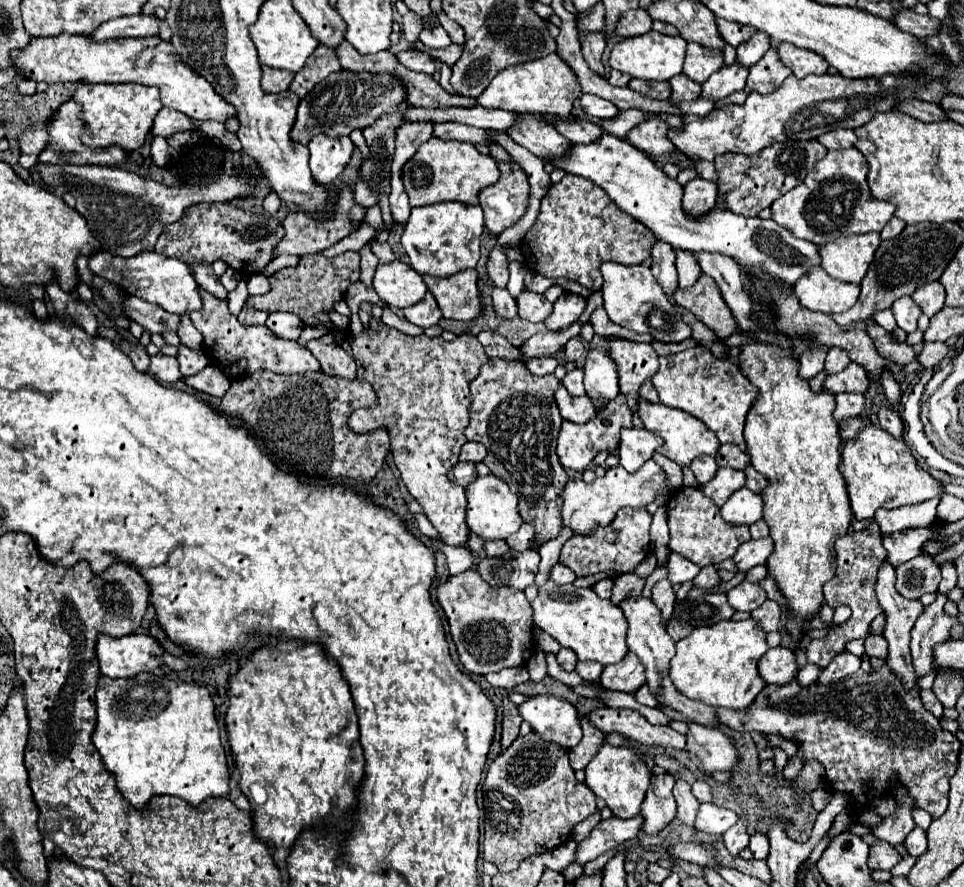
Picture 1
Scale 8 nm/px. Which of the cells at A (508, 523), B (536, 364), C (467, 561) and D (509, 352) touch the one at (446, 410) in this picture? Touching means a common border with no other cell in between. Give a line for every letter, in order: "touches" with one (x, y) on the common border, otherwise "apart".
A: touches (465, 511)
B: apart
C: touches (452, 545)
D: touches (482, 347)

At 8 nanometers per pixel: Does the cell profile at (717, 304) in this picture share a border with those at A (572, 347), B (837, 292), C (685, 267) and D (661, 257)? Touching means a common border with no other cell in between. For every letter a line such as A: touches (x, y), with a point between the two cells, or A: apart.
A: apart
B: apart
C: touches (691, 286)
D: touches (672, 294)

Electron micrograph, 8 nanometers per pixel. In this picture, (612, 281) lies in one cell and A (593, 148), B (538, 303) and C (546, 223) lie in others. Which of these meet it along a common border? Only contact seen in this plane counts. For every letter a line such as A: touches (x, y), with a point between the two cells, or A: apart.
A: apart
B: apart
C: touches (617, 263)

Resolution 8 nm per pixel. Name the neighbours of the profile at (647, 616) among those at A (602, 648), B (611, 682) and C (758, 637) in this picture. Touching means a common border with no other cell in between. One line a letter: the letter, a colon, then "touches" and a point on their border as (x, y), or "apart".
A: touches (627, 626)
B: touches (641, 663)
C: touches (672, 657)

